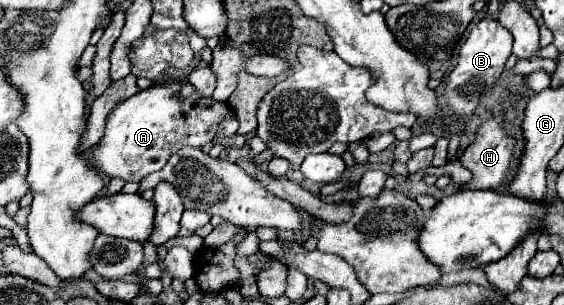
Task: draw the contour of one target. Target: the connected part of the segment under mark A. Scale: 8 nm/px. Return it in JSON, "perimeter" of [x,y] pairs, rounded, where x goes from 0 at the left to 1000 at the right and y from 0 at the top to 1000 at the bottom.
{"perimeter":[[[337,272],[270,279],[195,364],[188,430],[174,475],[163,482],[156,528],[184,587],[213,580],[216,593],[248,593],[262,567],[284,561],[316,489],[330,475],[358,482],[365,462],[376,462],[401,370],[401,338],[351,318]]]}

